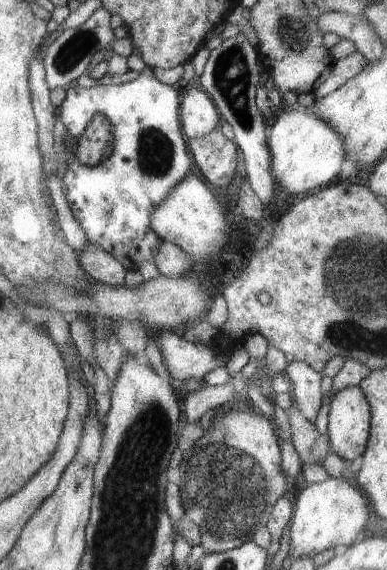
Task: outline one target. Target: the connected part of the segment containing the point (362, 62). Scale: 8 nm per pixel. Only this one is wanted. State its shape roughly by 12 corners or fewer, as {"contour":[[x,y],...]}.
{"contour":[[361,51],[337,62],[315,91],[327,97],[361,75],[369,59]]}

